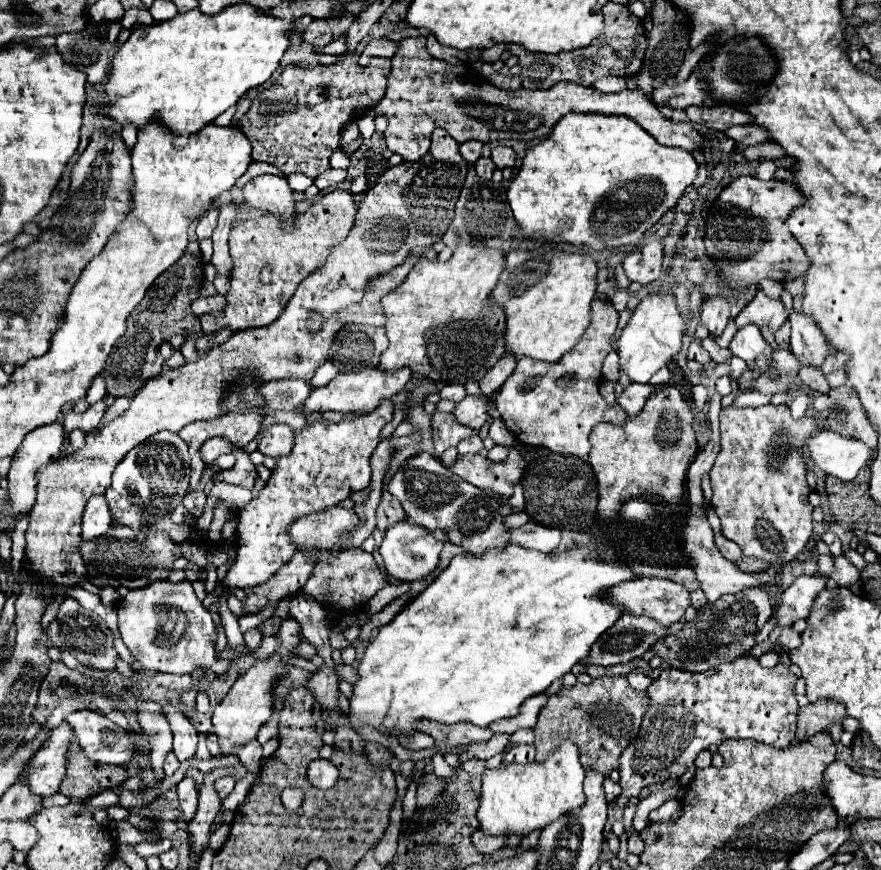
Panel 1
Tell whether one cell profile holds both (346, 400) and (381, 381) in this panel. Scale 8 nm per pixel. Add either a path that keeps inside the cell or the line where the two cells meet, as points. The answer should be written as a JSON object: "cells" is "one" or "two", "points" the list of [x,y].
{"cells":"one","points":[[366,393]]}

